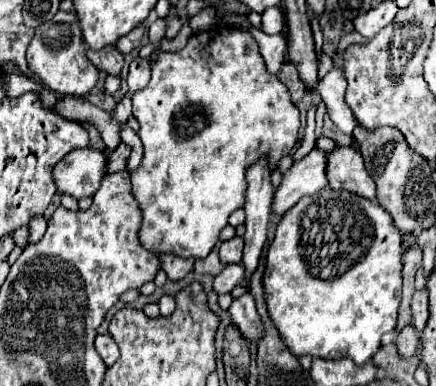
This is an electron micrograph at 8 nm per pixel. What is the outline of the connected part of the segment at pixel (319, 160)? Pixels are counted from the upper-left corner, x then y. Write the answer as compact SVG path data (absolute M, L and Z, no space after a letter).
M313 149L301 161L295 161L289 171L283 173L283 181L273 199L273 213L283 215L301 197L313 195L327 187L327 151Z

